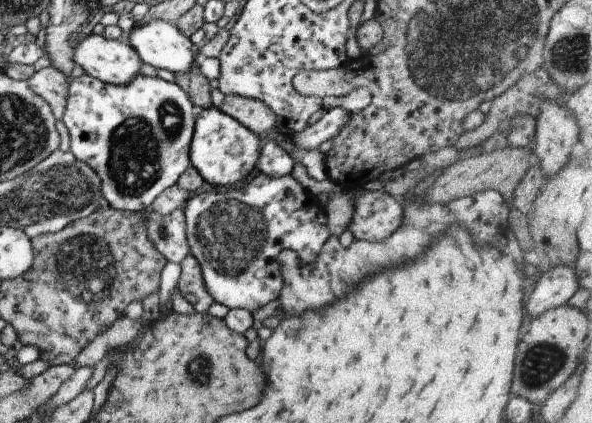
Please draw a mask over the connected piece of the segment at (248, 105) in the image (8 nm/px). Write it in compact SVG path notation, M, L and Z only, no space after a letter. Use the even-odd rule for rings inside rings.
M231 94L225 96L220 109L223 113L234 117L249 131L253 131L257 135L267 133L266 139L275 139L285 151L294 148L294 145L279 137L280 134L276 128L276 115L263 101Z

